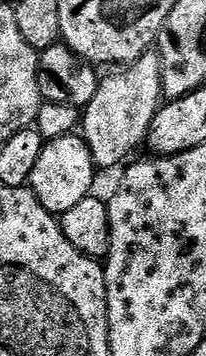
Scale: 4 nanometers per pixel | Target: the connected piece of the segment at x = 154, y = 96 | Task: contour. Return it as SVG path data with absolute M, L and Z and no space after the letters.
M157 54L141 55L135 63L127 63L115 71L118 71L115 75L103 74L99 78L96 97L92 97L92 101L80 115L80 134L92 153L95 168L98 169L121 168L131 158L129 155L141 143L143 146L147 142L152 121L164 102L162 62L158 60Z

